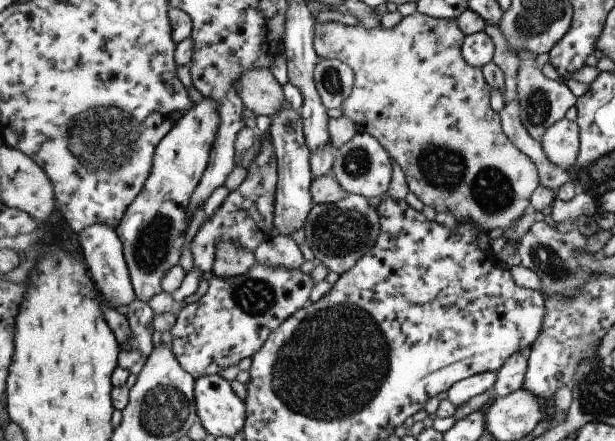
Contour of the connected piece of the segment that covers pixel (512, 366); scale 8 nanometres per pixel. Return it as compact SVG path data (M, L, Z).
M527 351L516 352L496 371L496 386L493 397L502 397L518 390L526 374Z

